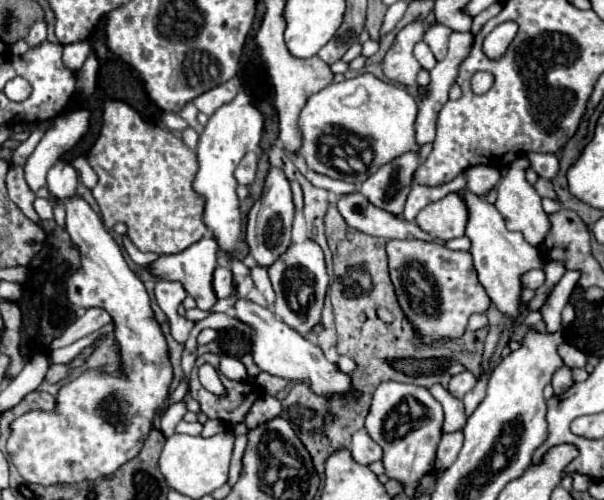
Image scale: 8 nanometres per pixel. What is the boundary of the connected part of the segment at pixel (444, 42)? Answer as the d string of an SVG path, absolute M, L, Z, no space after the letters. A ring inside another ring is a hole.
M436 25L436 27L430 27L424 35L424 41L428 43L428 47L432 49L436 61L444 59L446 55L446 47L448 47L448 37L450 37L452 29L446 27L446 25Z

